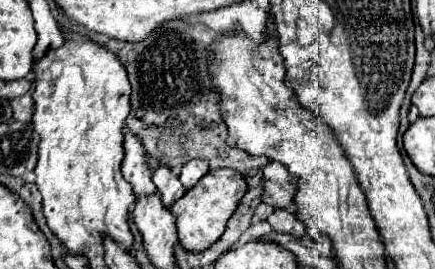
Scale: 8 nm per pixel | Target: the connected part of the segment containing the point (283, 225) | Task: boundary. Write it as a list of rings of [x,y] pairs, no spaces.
[[[274,209],[274,213],[270,213],[266,221],[272,225],[274,231],[292,233],[294,237],[308,237],[306,225],[296,219],[292,209]]]

